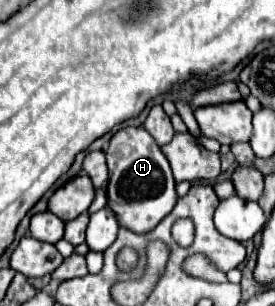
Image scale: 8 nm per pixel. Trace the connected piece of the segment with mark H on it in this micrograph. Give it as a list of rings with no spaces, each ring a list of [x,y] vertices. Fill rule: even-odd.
[[[140,126],[140,128],[122,128],[118,130],[110,146],[106,150],[108,160],[108,208],[114,210],[118,224],[130,232],[146,234],[158,226],[158,222],[174,208],[176,196],[176,182],[172,178],[172,170],[168,158],[162,154],[154,138]]]

